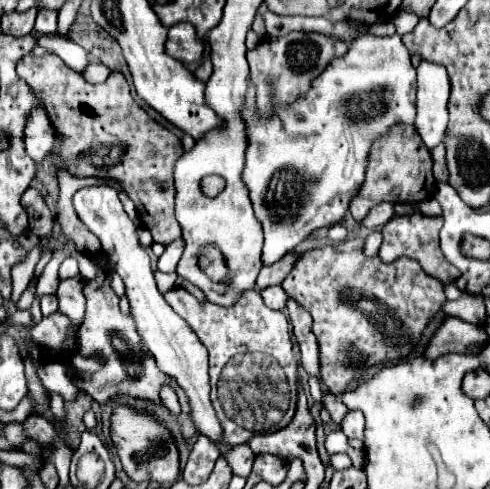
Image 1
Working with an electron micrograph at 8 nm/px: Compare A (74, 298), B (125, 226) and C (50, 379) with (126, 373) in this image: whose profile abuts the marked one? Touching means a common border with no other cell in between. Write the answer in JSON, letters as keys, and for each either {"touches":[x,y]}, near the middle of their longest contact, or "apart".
{"A":{"touches":[84,306]},"B":{"touches":[157,363]},"C":{"touches":[76,384]}}

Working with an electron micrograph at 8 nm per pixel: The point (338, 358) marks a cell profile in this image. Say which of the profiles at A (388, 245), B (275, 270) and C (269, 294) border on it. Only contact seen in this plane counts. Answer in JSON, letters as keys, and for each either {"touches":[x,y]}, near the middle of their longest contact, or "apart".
{"A":{"touches":[416,261]},"B":{"touches":[291,269]},"C":{"touches":[284,291]}}

